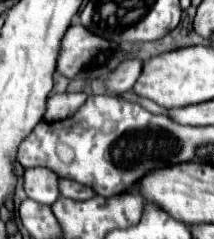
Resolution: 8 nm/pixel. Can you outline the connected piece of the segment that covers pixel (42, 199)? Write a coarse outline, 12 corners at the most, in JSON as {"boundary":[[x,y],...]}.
{"boundary":[[44,166],[24,172],[28,198],[54,204],[58,176]]}

